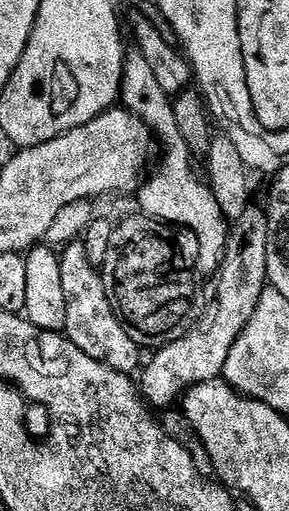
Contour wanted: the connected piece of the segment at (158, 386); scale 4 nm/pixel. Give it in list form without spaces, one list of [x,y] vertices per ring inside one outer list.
[[[251,203],[240,219],[231,222],[228,246],[220,260],[220,268],[207,278],[208,286],[203,286],[200,315],[195,325],[182,339],[155,350],[151,354],[152,362],[149,365],[147,362],[139,374],[139,392],[153,410],[170,408],[192,386],[217,380],[223,374],[226,359],[230,359],[230,347],[234,347],[238,335],[242,335],[246,323],[250,323],[250,318],[254,316],[254,311],[258,311],[258,299],[262,299],[262,291],[270,285],[269,235],[270,223],[263,204]]]

